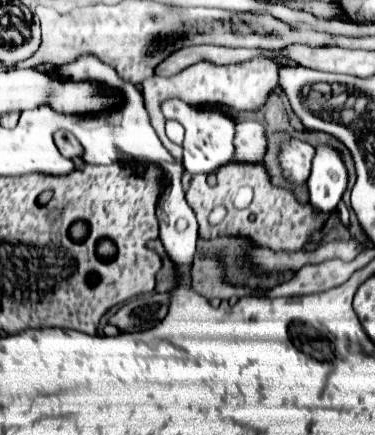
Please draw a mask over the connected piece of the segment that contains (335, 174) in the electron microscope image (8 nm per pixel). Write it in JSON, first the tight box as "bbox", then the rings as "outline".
{"bbox":[309,146,347,212],"outline":[[[319,146],[313,158],[309,186],[309,202],[323,212],[333,212],[339,204],[339,192],[345,192],[347,174],[339,154],[331,146]]]}

